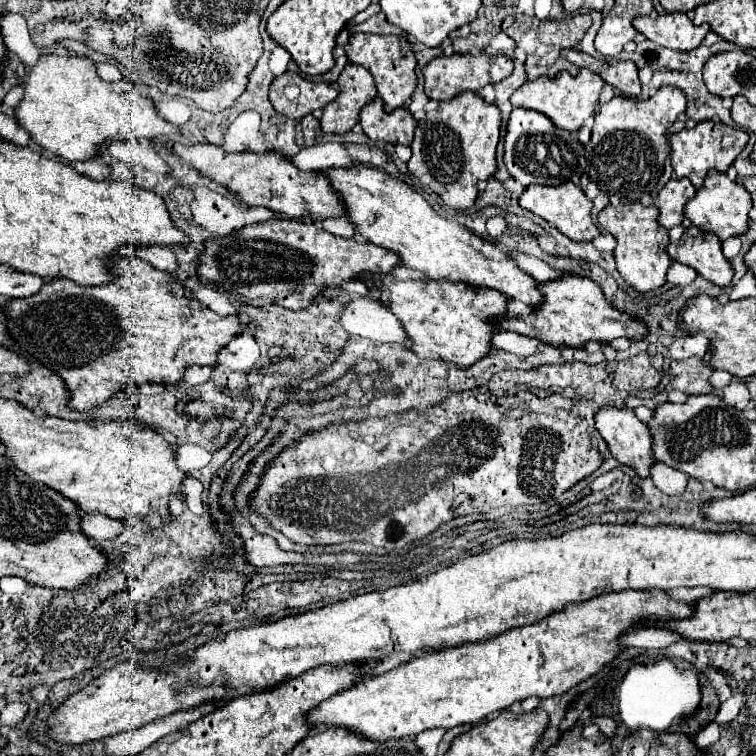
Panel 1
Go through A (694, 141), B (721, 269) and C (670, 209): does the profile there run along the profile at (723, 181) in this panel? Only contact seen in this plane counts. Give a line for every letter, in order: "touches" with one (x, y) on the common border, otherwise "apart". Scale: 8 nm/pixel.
A: touches (707, 172)
B: touches (707, 232)
C: touches (687, 201)

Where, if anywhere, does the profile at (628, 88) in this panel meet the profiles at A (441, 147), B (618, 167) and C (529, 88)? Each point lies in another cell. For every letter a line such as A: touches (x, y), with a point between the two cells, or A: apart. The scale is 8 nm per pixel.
A: apart
B: touches (627, 96)
C: touches (599, 76)

